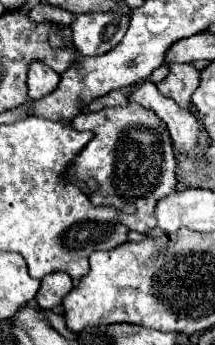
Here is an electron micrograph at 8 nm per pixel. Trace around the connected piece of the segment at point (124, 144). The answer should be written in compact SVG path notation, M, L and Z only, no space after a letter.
M126 104L124 108L102 108L100 112L82 112L80 116L76 116L72 120L76 130L92 130L96 132L94 138L86 144L86 148L78 154L78 158L74 160L74 166L70 168L70 180L76 184L84 184L86 178L94 178L100 188L98 192L94 192L90 196L90 200L94 204L102 204L102 206L124 206L126 202L134 204L138 210L130 216L120 216L120 222L124 226L128 226L130 230L138 230L138 232L148 232L152 230L154 224L154 208L158 204L158 200L166 198L168 194L174 192L176 188L176 180L174 180L174 154L172 154L172 140L168 134L166 124L150 110L146 110L140 104Z

